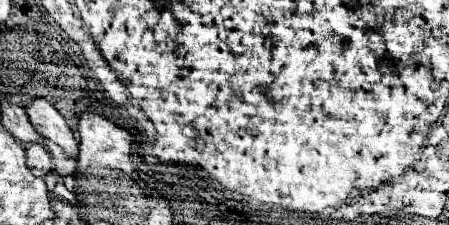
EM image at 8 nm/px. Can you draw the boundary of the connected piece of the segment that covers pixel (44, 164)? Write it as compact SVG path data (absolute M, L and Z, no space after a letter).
M30 144L26 148L26 158L28 158L28 168L36 174L36 176L46 176L50 172L50 152L42 146L42 144Z

